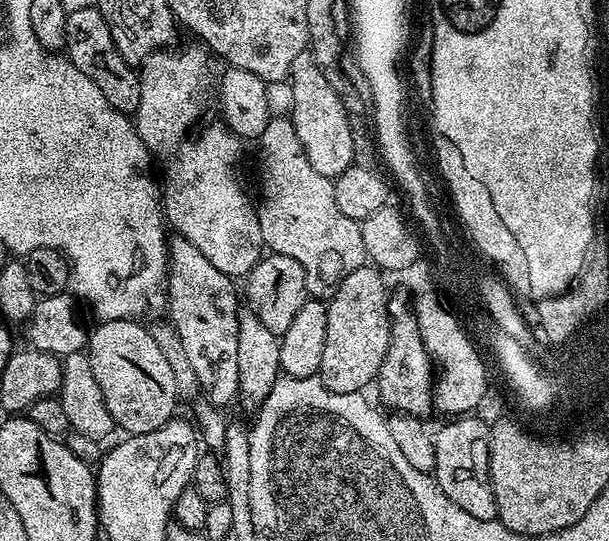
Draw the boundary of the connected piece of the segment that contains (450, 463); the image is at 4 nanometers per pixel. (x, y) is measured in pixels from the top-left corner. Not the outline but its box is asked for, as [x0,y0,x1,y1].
[435,416,497,520]

